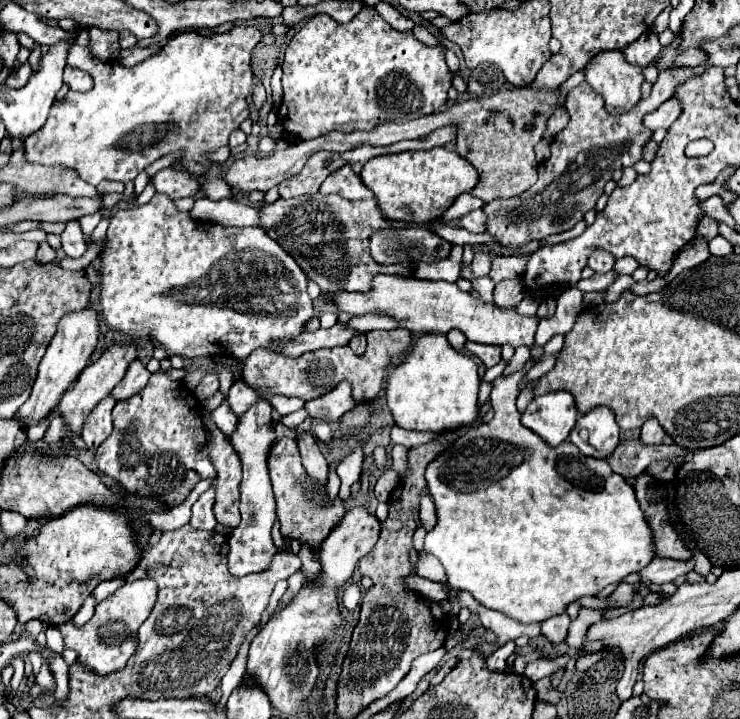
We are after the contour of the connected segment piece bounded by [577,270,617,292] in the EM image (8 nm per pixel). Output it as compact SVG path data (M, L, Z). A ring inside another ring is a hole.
M613 270L607 274L593 274L593 278L589 278L589 280L579 280L577 288L581 292L603 292L615 278L617 278L617 274Z

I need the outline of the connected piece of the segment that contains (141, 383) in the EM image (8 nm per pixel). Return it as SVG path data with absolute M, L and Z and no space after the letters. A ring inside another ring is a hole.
M137 358L129 364L129 368L125 372L125 378L121 380L121 384L117 384L117 388L113 388L111 394L115 396L115 400L125 400L125 398L133 396L135 392L141 392L141 388L145 388L145 384L149 382L149 378L151 378L149 370Z

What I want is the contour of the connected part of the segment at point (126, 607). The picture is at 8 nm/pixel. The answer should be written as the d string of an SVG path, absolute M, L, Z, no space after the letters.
M149 578L135 580L131 584L121 586L117 592L113 592L105 600L101 600L101 604L97 604L95 608L95 616L87 624L77 628L73 620L69 620L69 624L61 624L57 628L63 634L65 646L77 652L81 664L87 664L97 674L111 674L121 670L125 662L129 660L129 656L135 652L137 630L143 624L143 620L147 620L155 600L157 600L155 580L149 580Z

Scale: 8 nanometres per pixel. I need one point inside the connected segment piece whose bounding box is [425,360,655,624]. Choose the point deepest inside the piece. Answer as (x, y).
(527, 529)

